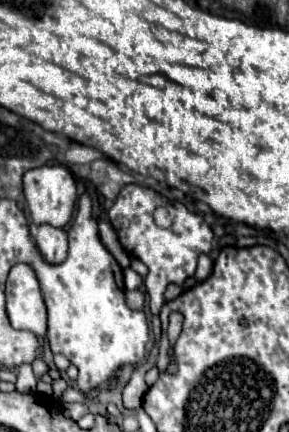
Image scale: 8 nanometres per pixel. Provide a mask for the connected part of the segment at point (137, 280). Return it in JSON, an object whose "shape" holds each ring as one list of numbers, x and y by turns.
{"shape":[[124,269,124,285,126,289,138,289,142,285,142,277,134,269]]}

